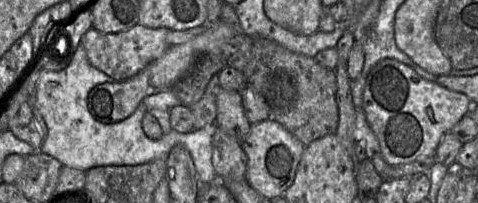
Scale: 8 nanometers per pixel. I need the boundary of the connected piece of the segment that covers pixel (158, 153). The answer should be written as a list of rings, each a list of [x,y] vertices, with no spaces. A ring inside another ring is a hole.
[[[82,43],[71,55],[65,69],[41,73],[35,89],[36,100],[32,110],[42,137],[42,145],[38,151],[54,157],[63,166],[86,172],[99,166],[135,166],[157,159],[167,160],[171,149],[181,145],[190,153],[201,184],[219,181],[212,164],[213,136],[217,125],[207,125],[191,133],[180,133],[172,129],[169,112],[173,107],[181,105],[172,89],[145,97],[136,111],[123,121],[113,124],[96,121],[88,110],[87,96],[97,85],[113,82],[113,78],[89,63]],[[147,111],[158,120],[162,128],[163,135],[160,139],[149,139],[143,131],[142,120]]]

